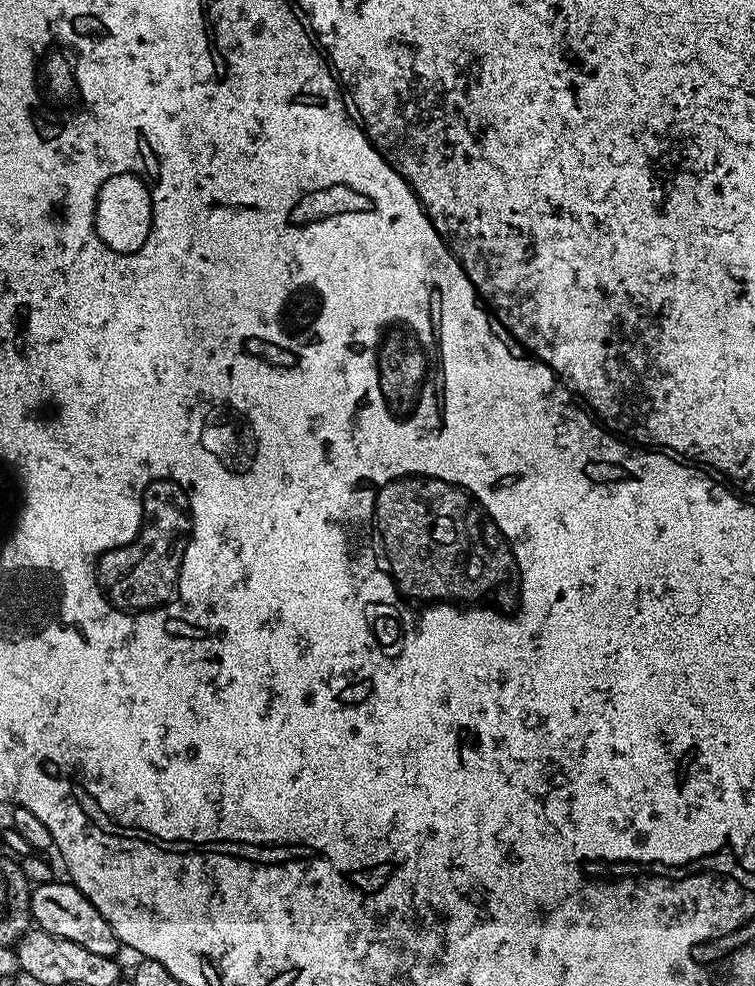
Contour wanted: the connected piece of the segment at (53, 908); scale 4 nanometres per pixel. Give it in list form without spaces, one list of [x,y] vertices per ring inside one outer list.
[[[53,882],[50,884],[37,884],[32,889],[32,919],[35,927],[42,932],[49,932],[51,936],[66,938],[70,942],[78,942],[78,946],[86,946],[86,950],[91,950],[93,954],[103,956],[116,956],[121,951],[120,939],[114,934],[110,922],[98,914],[98,910],[92,903],[76,889],[76,885],[71,882]]]

